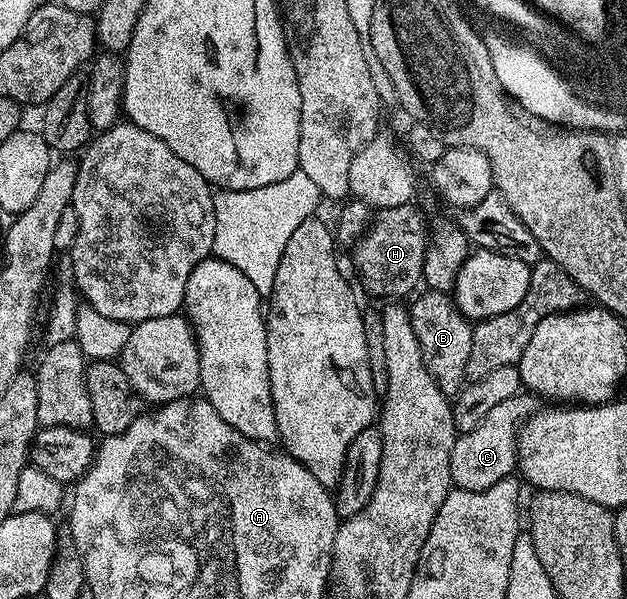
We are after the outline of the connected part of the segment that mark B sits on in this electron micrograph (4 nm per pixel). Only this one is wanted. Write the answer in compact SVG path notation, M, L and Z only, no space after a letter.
M419 292L409 302L408 308L412 331L416 333L420 347L420 355L424 355L424 363L432 379L440 387L440 391L446 397L453 398L463 388L466 381L466 368L468 367L468 355L472 352L474 325L445 293Z

